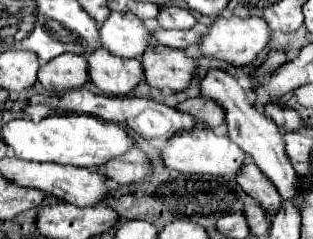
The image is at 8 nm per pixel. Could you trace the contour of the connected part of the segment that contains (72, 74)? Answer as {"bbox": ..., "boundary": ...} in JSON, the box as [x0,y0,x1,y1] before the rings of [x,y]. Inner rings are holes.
{"bbox":[38,53,90,91],"boundary":[[[62,53],[60,57],[48,61],[38,71],[38,81],[46,91],[70,91],[80,89],[90,81],[88,77],[88,61],[82,55]]]}

